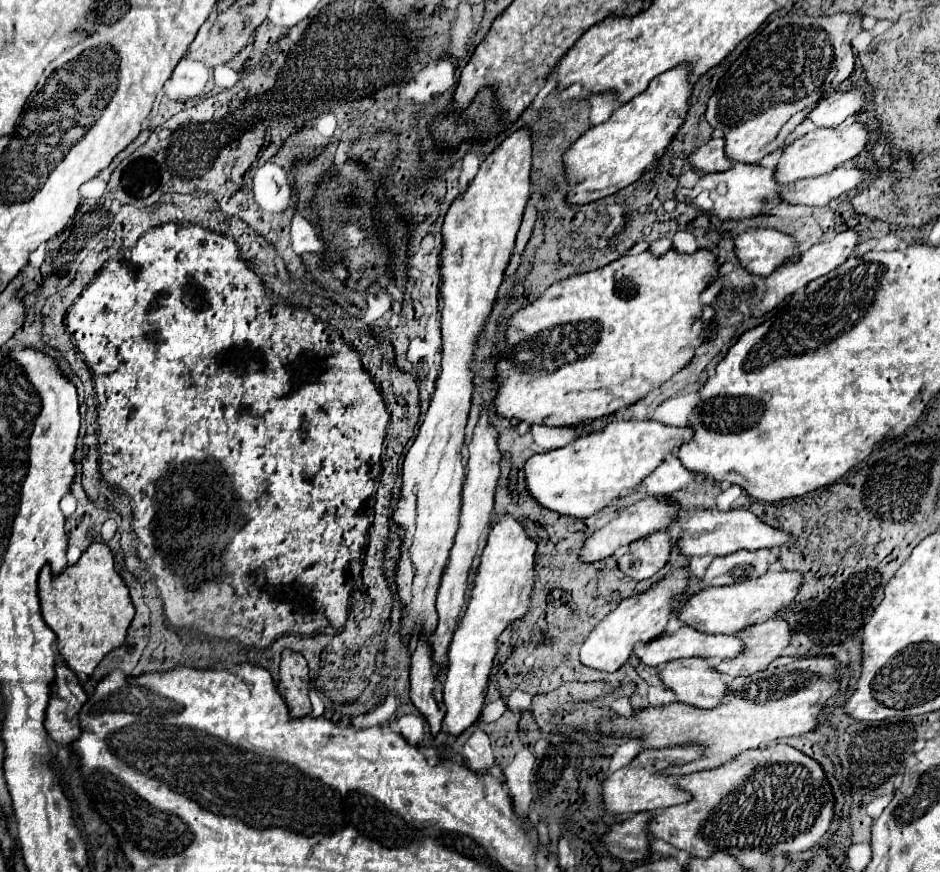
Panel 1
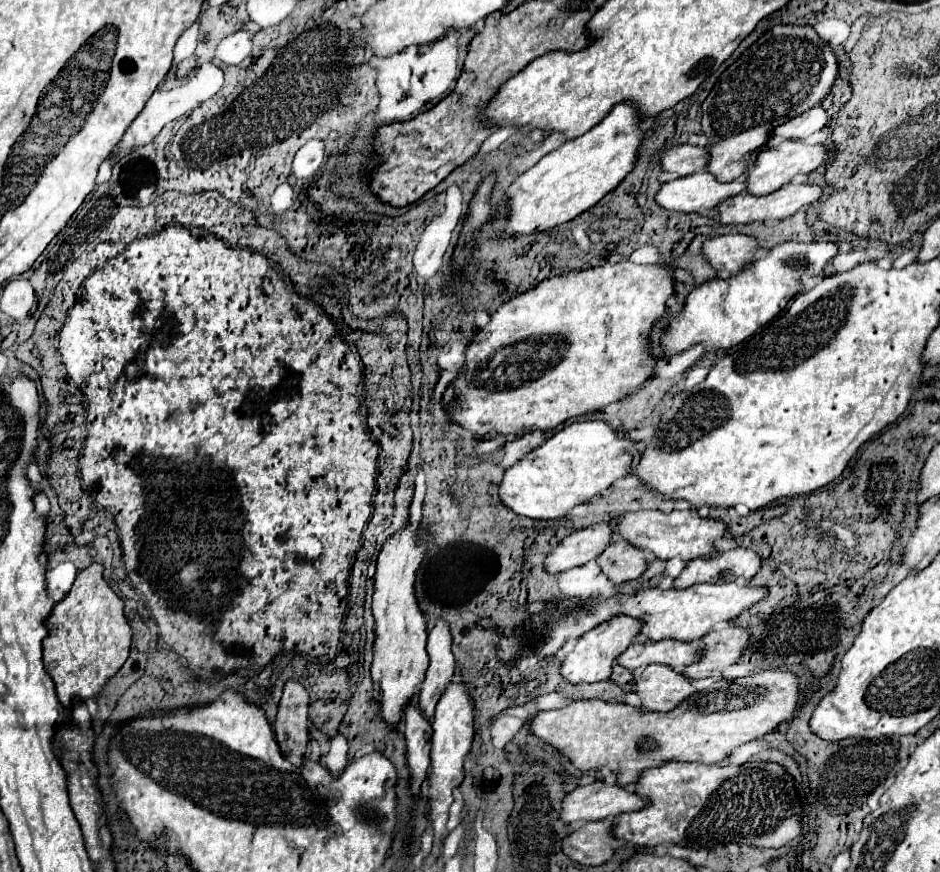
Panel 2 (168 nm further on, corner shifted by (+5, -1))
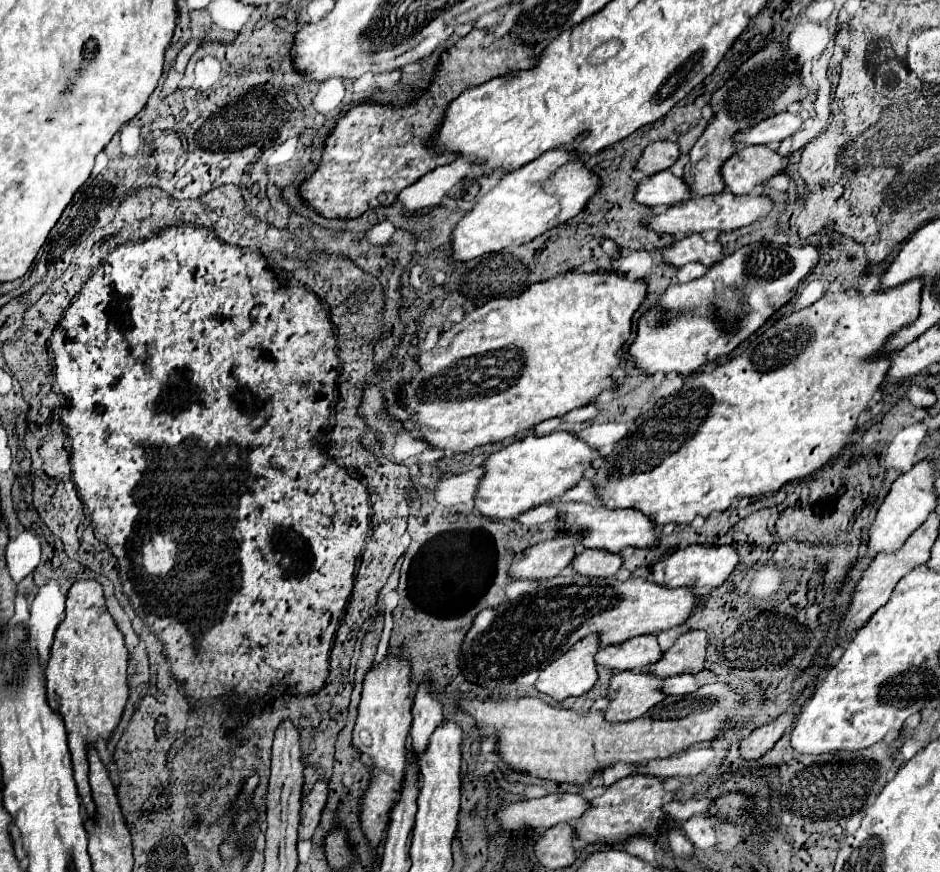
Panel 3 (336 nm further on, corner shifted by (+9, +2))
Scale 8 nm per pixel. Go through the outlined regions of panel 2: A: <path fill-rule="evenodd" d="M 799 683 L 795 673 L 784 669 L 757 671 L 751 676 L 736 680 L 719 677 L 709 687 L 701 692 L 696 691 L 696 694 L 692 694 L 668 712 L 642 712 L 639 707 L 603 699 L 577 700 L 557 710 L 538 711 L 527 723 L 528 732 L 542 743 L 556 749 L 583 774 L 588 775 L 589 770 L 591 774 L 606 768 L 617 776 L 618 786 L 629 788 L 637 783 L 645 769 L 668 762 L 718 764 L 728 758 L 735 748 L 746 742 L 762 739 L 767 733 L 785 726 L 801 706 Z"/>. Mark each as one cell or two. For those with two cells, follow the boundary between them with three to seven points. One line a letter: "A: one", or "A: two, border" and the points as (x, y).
A: one

